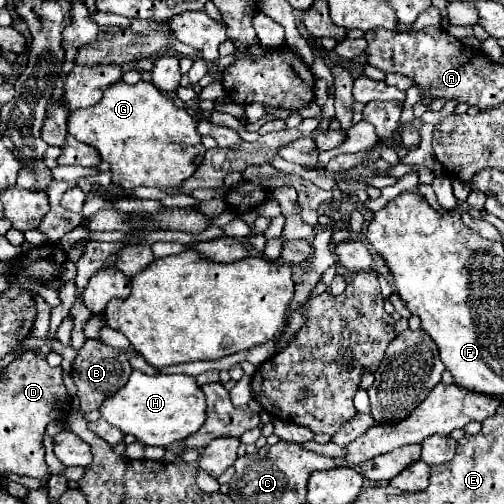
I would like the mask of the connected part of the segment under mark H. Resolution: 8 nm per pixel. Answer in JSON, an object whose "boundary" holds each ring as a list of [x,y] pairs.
{"boundary":[[[134,369],[128,383],[106,397],[100,405],[100,415],[110,425],[116,425],[124,433],[132,433],[138,441],[146,445],[168,447],[174,441],[186,439],[196,433],[204,423],[204,393],[196,387],[196,379],[190,375],[156,375],[148,377]]]}

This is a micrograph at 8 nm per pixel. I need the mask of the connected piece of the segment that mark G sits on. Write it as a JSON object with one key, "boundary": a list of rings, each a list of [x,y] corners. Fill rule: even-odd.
{"boundary":[[[116,81],[104,91],[104,97],[88,107],[88,109],[74,109],[68,113],[68,133],[82,143],[88,143],[98,149],[102,161],[108,161],[114,171],[112,183],[118,185],[126,195],[132,193],[134,187],[148,185],[148,187],[180,187],[182,181],[194,175],[196,165],[200,165],[200,157],[204,157],[206,149],[200,141],[200,133],[196,131],[196,119],[192,119],[182,107],[174,107],[172,97],[160,93],[150,81],[138,81],[136,85],[128,85],[124,81]]]}

